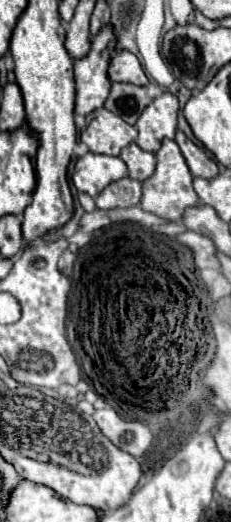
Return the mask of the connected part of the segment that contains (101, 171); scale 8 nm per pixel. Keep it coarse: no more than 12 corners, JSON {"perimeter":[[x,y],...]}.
{"perimeter":[[87,153],[71,179],[95,199],[127,175],[121,157]]}

